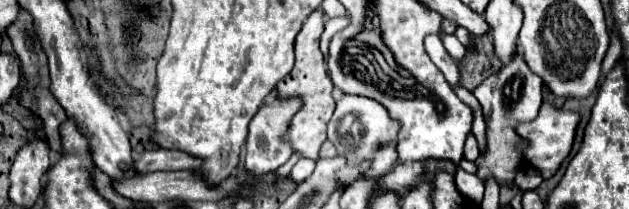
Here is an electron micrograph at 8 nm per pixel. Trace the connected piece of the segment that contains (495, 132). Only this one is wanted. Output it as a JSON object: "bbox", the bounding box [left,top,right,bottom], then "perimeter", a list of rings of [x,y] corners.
{"bbox":[472,53,542,185],"perimeter":[[[516,53],[516,59],[512,59],[512,63],[506,63],[496,75],[490,75],[472,93],[484,109],[488,141],[486,151],[476,159],[476,175],[482,181],[494,177],[498,185],[510,183],[516,177],[520,165],[524,165],[524,149],[528,147],[528,141],[516,135],[516,127],[520,123],[530,123],[536,119],[542,105],[542,79],[538,75],[532,75],[532,71],[528,71],[528,65],[524,63],[524,57]]]}

